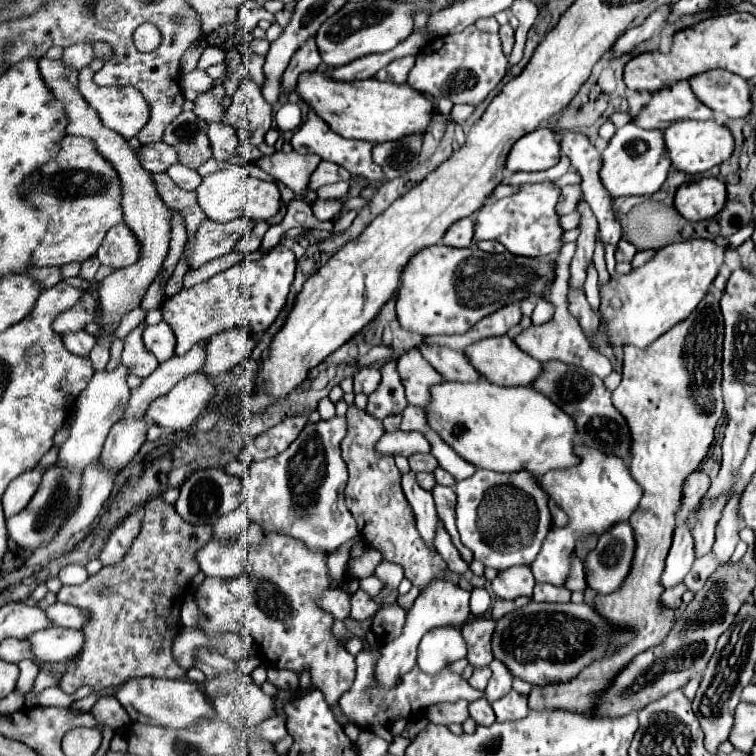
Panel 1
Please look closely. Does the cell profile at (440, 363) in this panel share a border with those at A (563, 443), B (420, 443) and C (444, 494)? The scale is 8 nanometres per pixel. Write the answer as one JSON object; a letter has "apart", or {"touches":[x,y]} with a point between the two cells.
{"A":{"touches":[461,381]},"B":"apart","C":"apart"}

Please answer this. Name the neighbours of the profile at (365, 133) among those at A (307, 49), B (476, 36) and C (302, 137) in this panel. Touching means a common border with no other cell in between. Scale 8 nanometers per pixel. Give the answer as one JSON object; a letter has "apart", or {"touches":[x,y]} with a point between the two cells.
{"A":{"touches":[306,73]},"B":{"touches":[414,87]},"C":{"touches":[336,131]}}

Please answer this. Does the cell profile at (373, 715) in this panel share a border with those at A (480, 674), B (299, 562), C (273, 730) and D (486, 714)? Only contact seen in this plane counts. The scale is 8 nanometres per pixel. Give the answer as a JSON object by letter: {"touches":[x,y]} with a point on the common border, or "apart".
{"A":{"touches":[474,687]},"B":{"touches":[351,684]},"C":"apart","D":{"touches":[476,699]}}

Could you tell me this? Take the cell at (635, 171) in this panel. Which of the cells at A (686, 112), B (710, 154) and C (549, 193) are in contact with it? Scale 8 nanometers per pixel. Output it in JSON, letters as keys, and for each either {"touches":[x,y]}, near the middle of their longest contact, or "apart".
{"A":{"touches":[646,128]},"B":{"touches":[664,151]},"C":"apart"}

